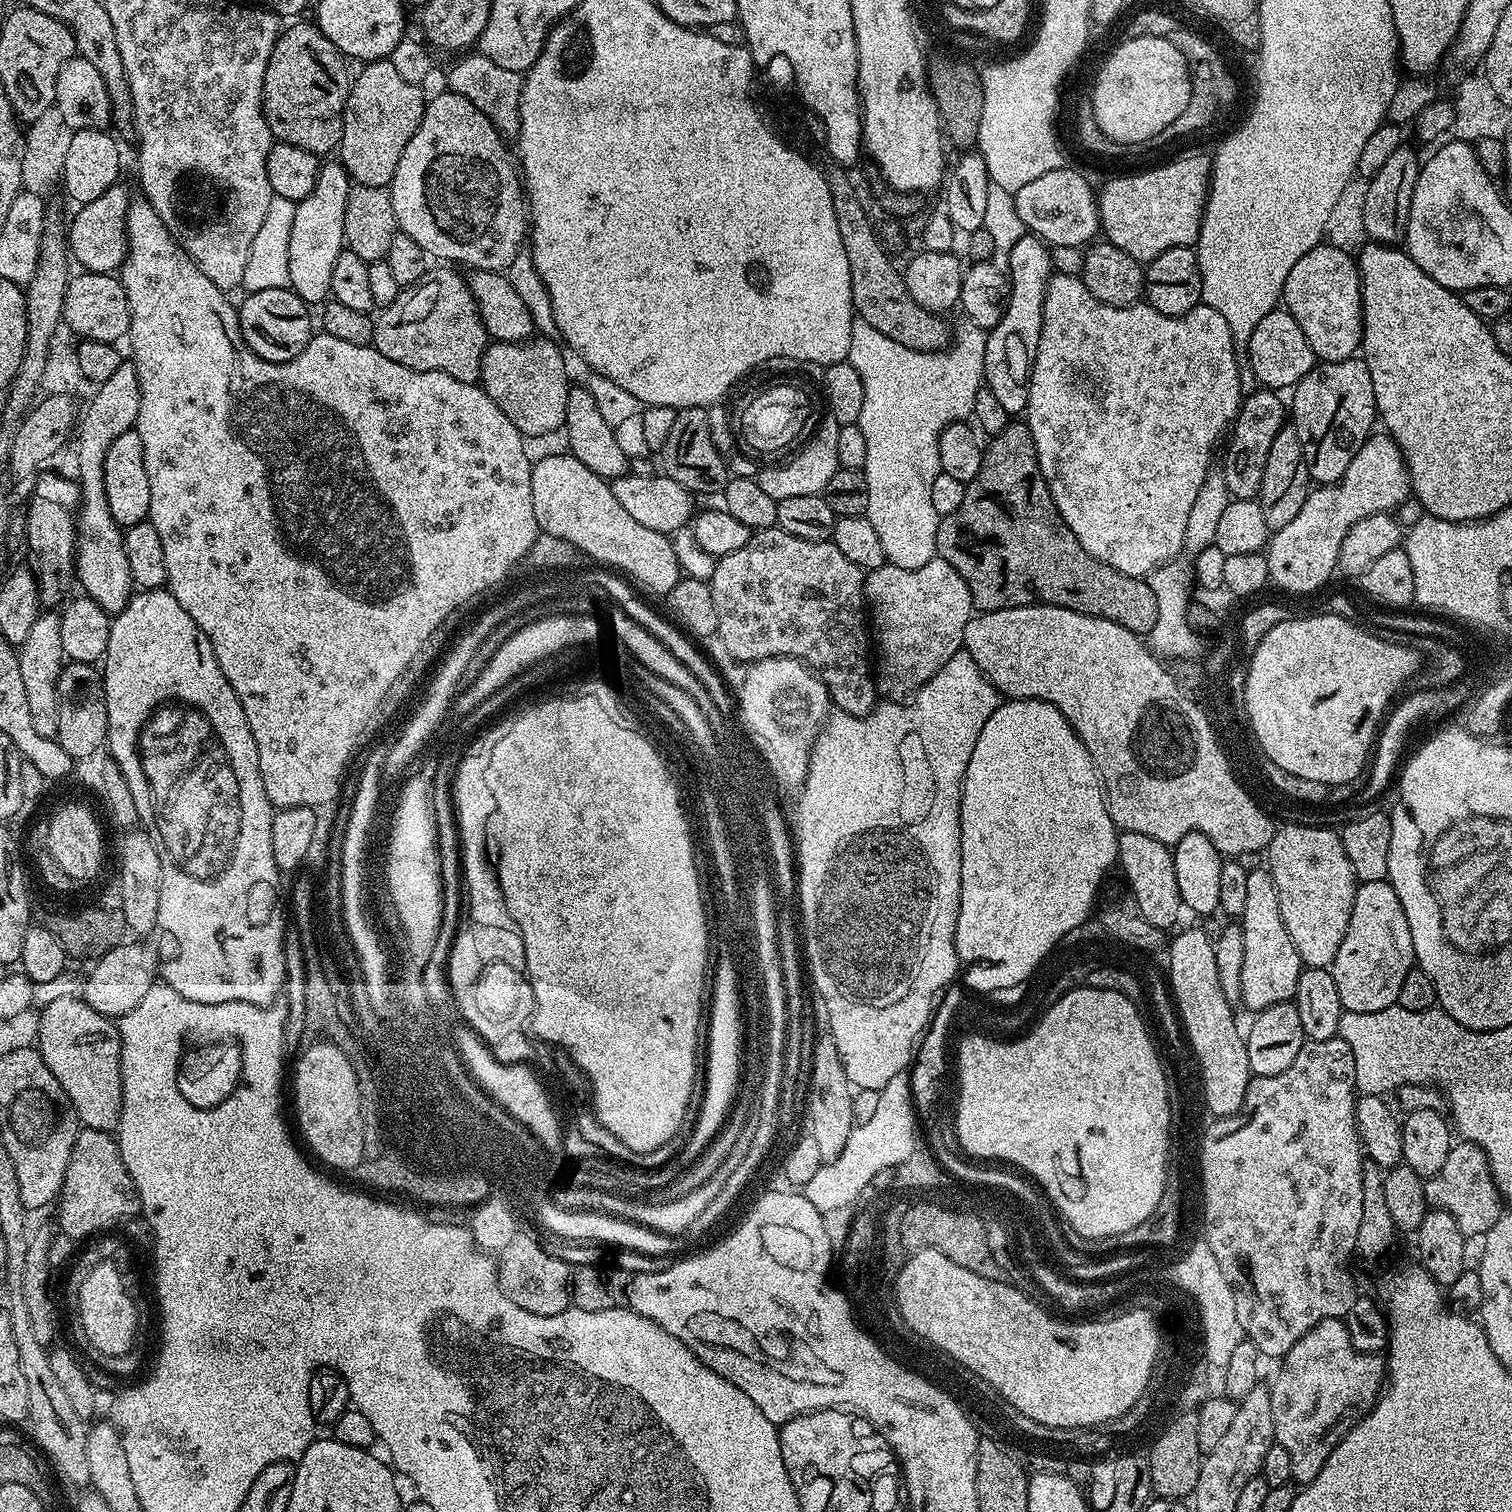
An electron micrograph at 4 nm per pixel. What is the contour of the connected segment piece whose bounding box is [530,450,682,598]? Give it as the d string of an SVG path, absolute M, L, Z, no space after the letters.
M562 450L562 452L554 453L553 456L544 456L540 461L537 459L535 463L533 463L532 477L530 478L530 494L534 498L534 518L536 519L537 529L545 536L562 538L566 542L570 542L579 552L584 553L589 561L597 560L597 562L595 562L597 565L607 566L612 570L619 570L618 568L621 568L621 570L625 572L623 573L625 577L631 578L630 576L633 576L638 583L645 584L652 592L657 592L657 597L660 598L667 596L670 590L674 590L674 586L682 579L682 571L679 566L678 558L676 558L674 554L673 541L669 539L665 533L659 532L658 530L650 530L648 527L642 526L641 523L637 522L634 517L618 503L618 498L614 498L611 483L609 483L607 479L600 477L598 474L594 474L592 470L588 470L578 458L572 456L567 451Z

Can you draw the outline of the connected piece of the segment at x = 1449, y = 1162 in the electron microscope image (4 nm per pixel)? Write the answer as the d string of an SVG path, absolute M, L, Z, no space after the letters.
M1467 1142L1453 1143L1450 1154L1446 1154L1446 1162L1438 1170L1438 1174L1424 1180L1425 1198L1434 1208L1444 1208L1458 1222L1462 1234L1466 1238L1483 1237L1500 1221L1502 1215L1502 1197L1495 1182L1488 1159L1476 1144Z

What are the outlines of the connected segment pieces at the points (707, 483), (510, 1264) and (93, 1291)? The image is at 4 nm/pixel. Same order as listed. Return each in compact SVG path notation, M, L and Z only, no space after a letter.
M682 408L677 411L674 426L666 438L666 446L659 449L658 460L662 465L663 475L674 478L674 482L693 494L705 492L712 496L715 492L716 495L723 493L730 479L728 463L724 461L722 454L718 454L714 438L710 438L710 418L703 408Z
M516 1235L510 1246L499 1249L498 1256L500 1288L514 1306L522 1306L522 1310L530 1310L530 1314L543 1316L562 1314L570 1307L573 1269L568 1269L566 1261L551 1256L534 1237Z
M104 1260L75 1289L76 1308L80 1311L80 1328L93 1348L101 1356L125 1356L134 1348L136 1340L136 1304L128 1297L130 1288L123 1284L122 1275L112 1260Z

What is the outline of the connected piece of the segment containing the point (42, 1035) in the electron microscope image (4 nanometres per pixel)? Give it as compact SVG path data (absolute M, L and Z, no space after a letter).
M76 994L47 1001L38 1013L38 1051L46 1066L50 1066L50 1074L58 1078L81 1125L103 1132L119 1129L122 1106L119 1027Z

